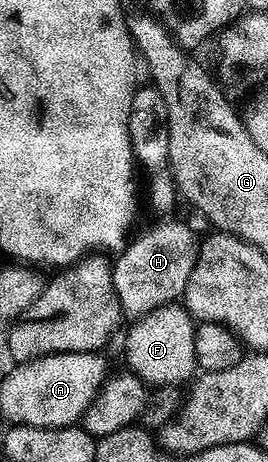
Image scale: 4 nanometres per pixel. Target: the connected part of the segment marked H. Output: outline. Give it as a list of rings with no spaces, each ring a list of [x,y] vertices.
[[[165,221],[130,240],[113,261],[113,282],[126,318],[147,315],[160,305],[172,305],[184,298],[187,279],[195,271],[201,241],[185,221]]]

